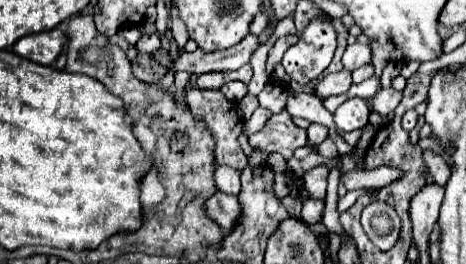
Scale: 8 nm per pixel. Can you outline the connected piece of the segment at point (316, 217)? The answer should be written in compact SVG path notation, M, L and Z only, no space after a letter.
M307 199L303 203L303 213L301 217L307 221L307 223L319 223L321 221L321 215L323 215L323 201L317 201L317 199Z

